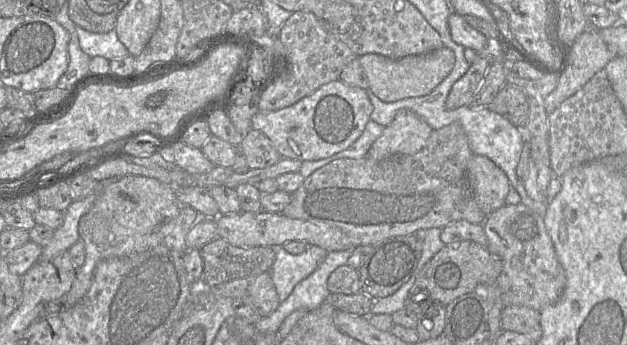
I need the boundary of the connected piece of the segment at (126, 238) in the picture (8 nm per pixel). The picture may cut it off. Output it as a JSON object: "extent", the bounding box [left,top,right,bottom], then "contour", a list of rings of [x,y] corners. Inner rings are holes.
{"extent":[41,175,181,317],"contour":[[[128,175],[103,188],[91,209],[79,221],[79,238],[85,246],[85,261],[80,268],[76,268],[76,278],[70,290],[60,298],[49,302],[41,311],[41,317],[58,314],[79,302],[90,289],[94,271],[102,260],[137,254],[163,243],[181,207],[174,194],[174,188],[151,177]]]}

